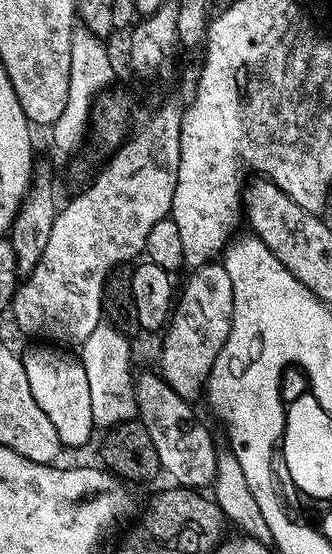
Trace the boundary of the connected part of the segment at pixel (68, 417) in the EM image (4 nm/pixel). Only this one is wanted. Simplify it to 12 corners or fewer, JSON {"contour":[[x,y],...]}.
{"contour":[[48,343],[22,352],[33,401],[64,448],[96,430],[78,354]]}

